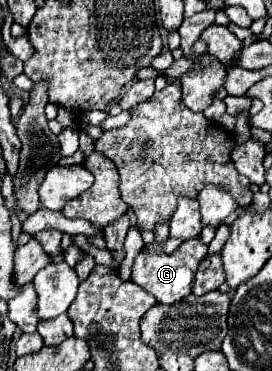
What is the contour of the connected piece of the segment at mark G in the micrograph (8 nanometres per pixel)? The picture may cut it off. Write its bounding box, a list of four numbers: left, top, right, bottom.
[132,238,208,304]

